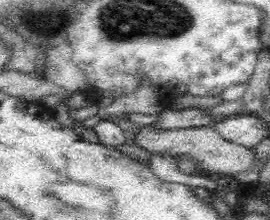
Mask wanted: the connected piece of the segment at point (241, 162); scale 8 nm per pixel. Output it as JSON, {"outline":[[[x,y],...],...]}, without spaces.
{"outline":[[[212,125],[180,128],[174,130],[158,130],[153,126],[139,126],[135,134],[135,144],[149,153],[160,153],[173,157],[184,155],[195,163],[200,163],[203,169],[216,172],[218,176],[234,177],[240,172],[250,171],[254,164],[252,147],[240,146],[224,140]]]}

